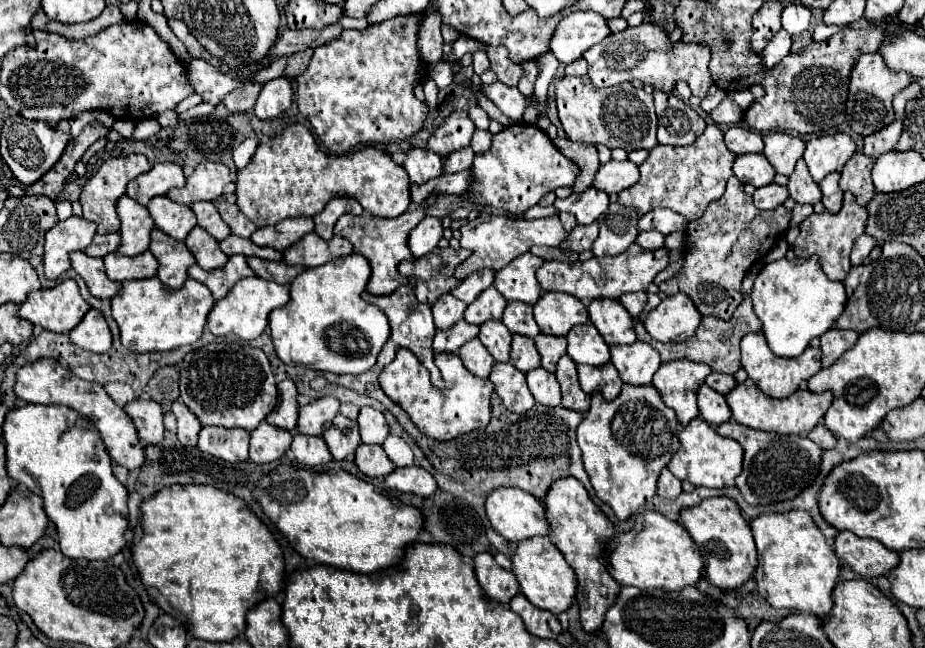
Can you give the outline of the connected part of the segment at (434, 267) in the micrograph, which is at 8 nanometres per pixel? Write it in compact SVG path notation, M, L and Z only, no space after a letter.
M450 246L436 248L422 258L400 262L398 272L406 278L414 278L414 290L420 302L434 304L442 294L458 286L458 280L454 278L454 270L468 256L470 250L464 248L458 248L458 252Z

